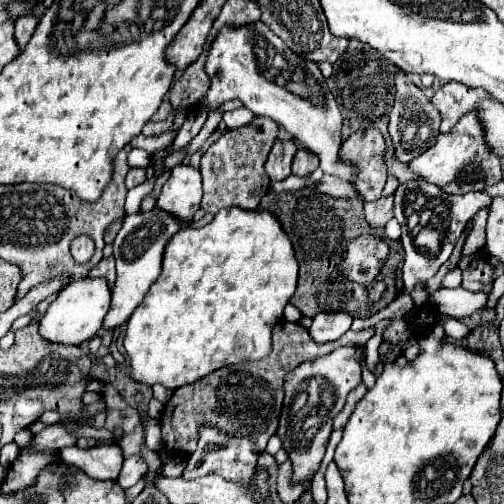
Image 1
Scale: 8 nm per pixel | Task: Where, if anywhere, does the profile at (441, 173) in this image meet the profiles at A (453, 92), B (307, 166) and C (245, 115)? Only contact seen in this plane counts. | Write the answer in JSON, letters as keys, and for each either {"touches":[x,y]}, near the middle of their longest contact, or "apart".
{"A":{"touches":[458,121]},"B":"apart","C":"apart"}

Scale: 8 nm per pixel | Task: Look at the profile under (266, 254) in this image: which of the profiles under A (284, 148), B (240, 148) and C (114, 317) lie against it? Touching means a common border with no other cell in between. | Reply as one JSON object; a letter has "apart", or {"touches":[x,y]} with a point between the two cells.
{"A":"apart","B":{"touches":[238,206]},"C":{"touches":[161,270]}}

